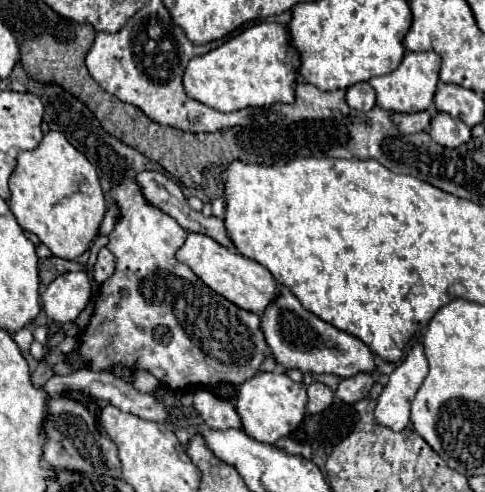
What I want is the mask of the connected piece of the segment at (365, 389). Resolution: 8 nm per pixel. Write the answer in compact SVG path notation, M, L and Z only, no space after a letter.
M358 374L354 378L346 378L338 384L336 396L346 404L354 404L354 402L366 398L372 386L374 386L374 378L370 374Z

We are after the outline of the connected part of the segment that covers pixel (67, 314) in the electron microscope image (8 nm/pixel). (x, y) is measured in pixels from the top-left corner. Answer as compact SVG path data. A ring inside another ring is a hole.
M68 272L50 282L42 294L46 316L56 324L72 322L88 304L92 284L86 272Z

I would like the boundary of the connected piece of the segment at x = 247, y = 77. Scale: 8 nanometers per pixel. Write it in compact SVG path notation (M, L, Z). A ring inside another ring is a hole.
M258 22L244 28L218 48L194 56L186 66L182 82L192 100L220 112L234 112L248 106L292 102L298 64L298 54L288 44L288 30L276 22Z

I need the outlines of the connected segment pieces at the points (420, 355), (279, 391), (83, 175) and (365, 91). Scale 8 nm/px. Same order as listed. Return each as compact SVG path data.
M418 342L408 352L404 362L390 374L390 380L378 398L378 406L374 412L376 420L396 432L404 430L410 424L410 404L426 376L428 362L424 356L424 348Z
M258 372L254 378L246 380L236 394L236 408L242 420L242 430L258 442L274 444L278 438L288 436L302 422L306 400L306 388L290 380L284 372Z
M48 132L38 148L20 152L8 184L8 206L24 230L36 234L58 258L76 260L86 252L98 234L106 202L94 166L60 132Z
M358 82L346 90L346 102L354 110L370 110L376 104L376 92L368 82Z

